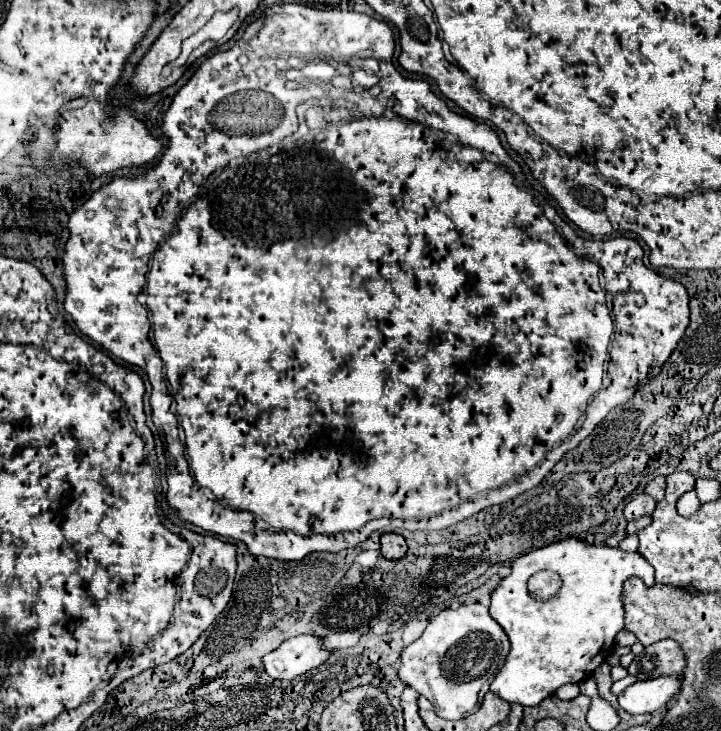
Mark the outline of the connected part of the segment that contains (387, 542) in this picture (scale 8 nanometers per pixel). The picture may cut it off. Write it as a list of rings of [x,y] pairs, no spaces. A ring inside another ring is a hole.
[[[382,534],[380,542],[382,542],[380,552],[382,552],[382,556],[388,558],[388,560],[398,560],[398,558],[402,558],[402,556],[406,554],[406,550],[408,550],[406,540],[404,540],[400,534]]]

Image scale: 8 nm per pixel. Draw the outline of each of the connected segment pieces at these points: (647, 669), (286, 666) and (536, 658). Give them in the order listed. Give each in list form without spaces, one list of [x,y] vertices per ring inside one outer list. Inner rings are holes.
[[[658,640],[652,646],[646,646],[640,656],[628,666],[628,674],[638,680],[650,680],[660,676],[682,676],[686,668],[686,656],[682,646],[676,640]]]
[[[296,636],[282,642],[274,652],[264,656],[264,670],[278,680],[294,680],[296,676],[320,668],[332,656],[316,636]]]
[[[578,538],[560,540],[556,544],[544,546],[540,550],[516,558],[512,562],[512,572],[492,592],[490,602],[490,616],[504,628],[512,644],[504,666],[490,684],[490,690],[506,702],[536,706],[548,696],[552,696],[560,686],[568,682],[582,682],[584,678],[588,678],[612,654],[616,646],[616,636],[624,630],[624,608],[622,600],[618,598],[618,582],[624,582],[628,576],[640,576],[646,584],[654,586],[654,568],[638,552],[624,552],[620,548],[610,548],[606,544],[590,546]],[[540,570],[554,570],[562,578],[560,592],[546,602],[534,600],[526,590],[528,578]]]

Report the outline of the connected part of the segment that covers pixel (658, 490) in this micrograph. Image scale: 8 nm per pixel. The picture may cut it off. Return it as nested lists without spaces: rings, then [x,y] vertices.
[[[656,476],[652,482],[648,482],[648,486],[644,488],[644,494],[652,496],[656,502],[660,502],[660,500],[664,500],[664,490],[666,490],[666,478]]]

